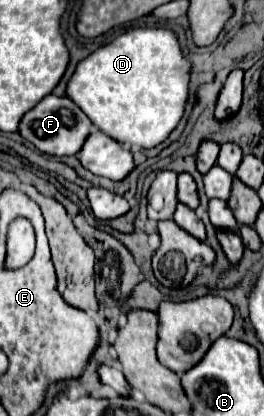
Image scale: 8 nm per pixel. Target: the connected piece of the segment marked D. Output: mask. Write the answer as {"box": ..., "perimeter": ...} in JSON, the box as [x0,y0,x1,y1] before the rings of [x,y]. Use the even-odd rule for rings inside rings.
{"box":[66,28,190,148],"perimeter":[[[132,28],[112,42],[100,46],[90,56],[76,64],[74,74],[66,84],[66,96],[84,110],[92,124],[112,136],[120,144],[134,144],[140,148],[154,148],[160,144],[182,118],[182,108],[188,98],[190,64],[184,60],[176,36],[166,28]]]}

